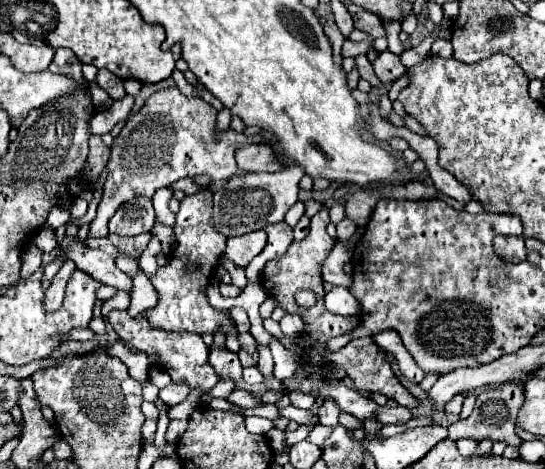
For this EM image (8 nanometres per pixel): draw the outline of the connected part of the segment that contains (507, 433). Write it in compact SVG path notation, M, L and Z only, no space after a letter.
M505 383L499 385L495 389L483 391L477 395L477 403L473 413L463 419L457 421L453 425L449 425L449 439L457 441L457 439L475 439L475 441L483 441L487 437L491 437L493 441L505 441L511 447L519 447L523 441L515 435L515 419L517 419L517 411L521 409L525 401L525 391L523 391L523 383Z

